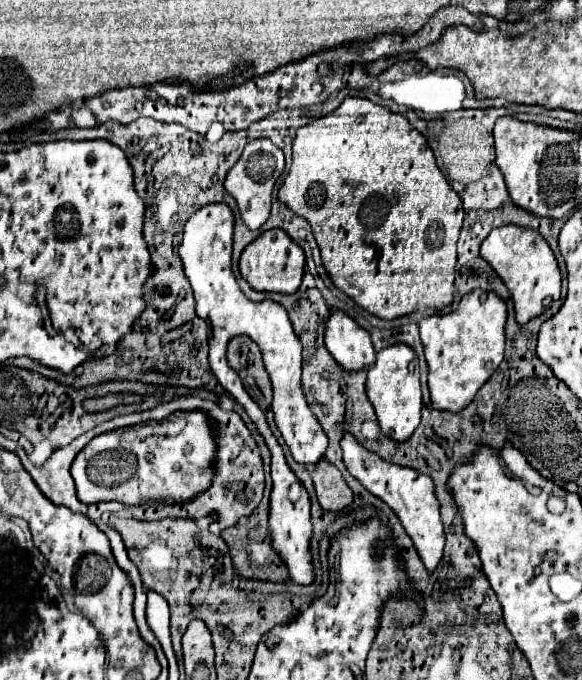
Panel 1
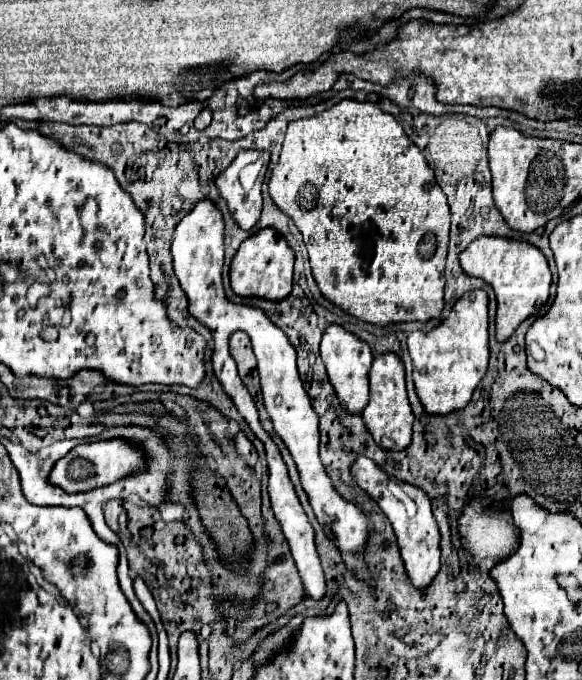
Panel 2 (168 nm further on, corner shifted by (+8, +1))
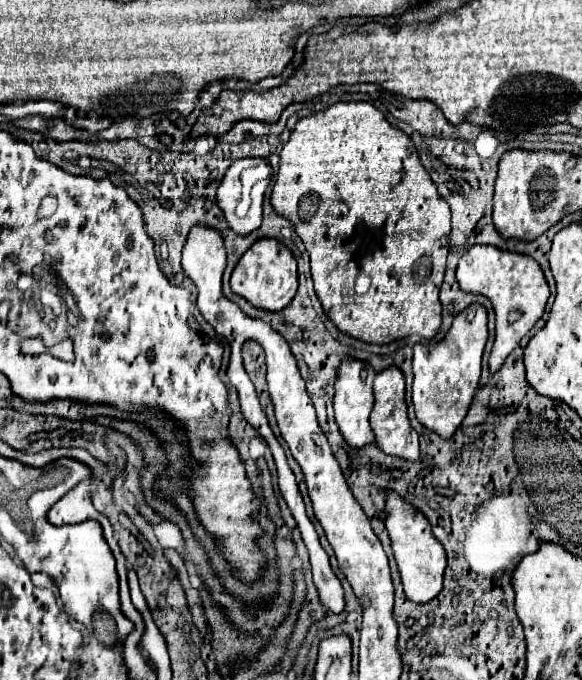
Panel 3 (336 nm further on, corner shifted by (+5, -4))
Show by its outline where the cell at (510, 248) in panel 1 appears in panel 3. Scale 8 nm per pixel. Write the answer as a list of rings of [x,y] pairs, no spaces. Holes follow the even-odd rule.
[[[475,245],[463,257],[459,259],[457,265],[457,281],[459,287],[467,293],[479,293],[485,295],[495,311],[495,343],[489,355],[489,371],[497,373],[507,359],[507,355],[519,345],[521,337],[527,335],[533,325],[541,319],[545,311],[545,303],[549,299],[549,285],[545,281],[545,275],[529,255],[519,255],[519,253],[509,253],[509,251],[499,251],[495,247],[483,247]],[[519,309],[521,319],[515,323],[509,323],[509,311]]]

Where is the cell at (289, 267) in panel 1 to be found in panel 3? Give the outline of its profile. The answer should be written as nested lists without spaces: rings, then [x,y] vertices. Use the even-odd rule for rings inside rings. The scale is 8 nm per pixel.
[[[259,239],[259,243],[253,243],[239,259],[231,275],[231,289],[233,293],[245,297],[253,307],[265,311],[281,311],[297,293],[297,261],[293,253],[283,247],[283,243],[275,239]]]

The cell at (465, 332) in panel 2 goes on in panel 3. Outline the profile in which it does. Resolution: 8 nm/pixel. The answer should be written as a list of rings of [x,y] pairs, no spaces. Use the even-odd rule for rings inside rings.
[[[469,305],[455,319],[439,343],[427,347],[417,343],[413,347],[413,407],[415,417],[423,427],[451,439],[465,419],[471,399],[475,395],[481,375],[481,355],[487,343],[487,311],[481,305]]]

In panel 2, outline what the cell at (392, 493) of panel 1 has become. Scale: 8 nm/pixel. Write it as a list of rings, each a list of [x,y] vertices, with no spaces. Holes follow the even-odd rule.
[[[362,454],[356,456],[356,460],[350,466],[350,472],[352,472],[354,482],[364,492],[368,492],[370,498],[374,498],[378,502],[378,506],[384,510],[384,514],[388,516],[388,520],[396,532],[404,568],[406,568],[412,584],[416,588],[428,586],[440,568],[440,546],[438,546],[440,532],[438,532],[438,524],[432,516],[432,506],[430,506],[428,494],[424,494],[424,490],[418,490],[418,486],[412,486],[412,484],[386,476],[382,468],[378,468],[370,458],[366,458]]]

